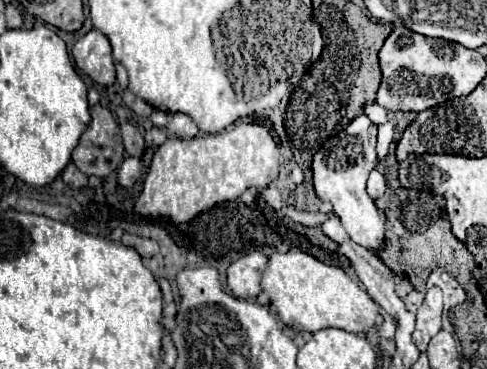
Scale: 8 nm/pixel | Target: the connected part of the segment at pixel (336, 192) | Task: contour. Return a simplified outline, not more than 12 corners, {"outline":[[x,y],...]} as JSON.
{"outline":[[353,119],[313,159],[313,183],[347,235],[375,255],[385,213],[365,183],[377,125]]}

